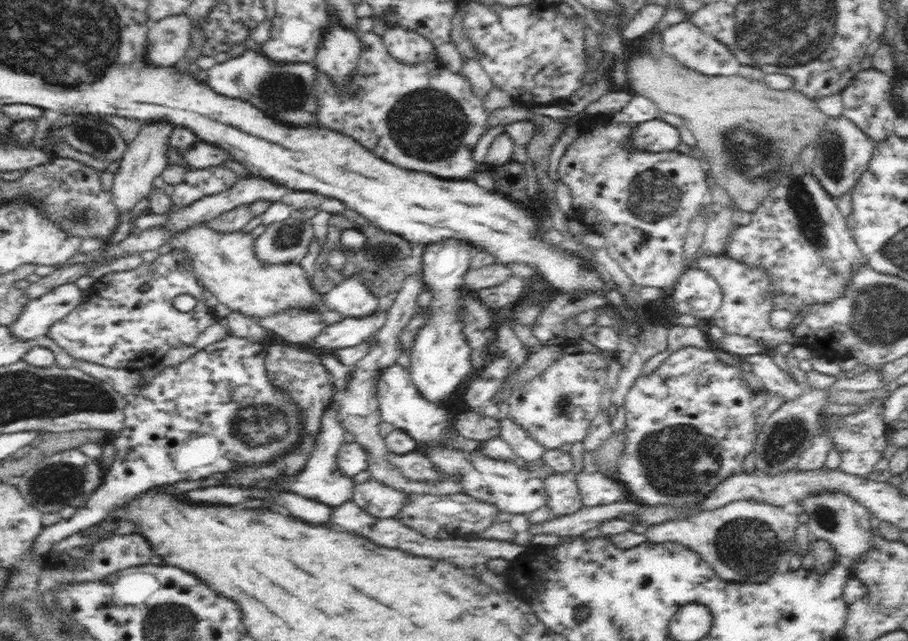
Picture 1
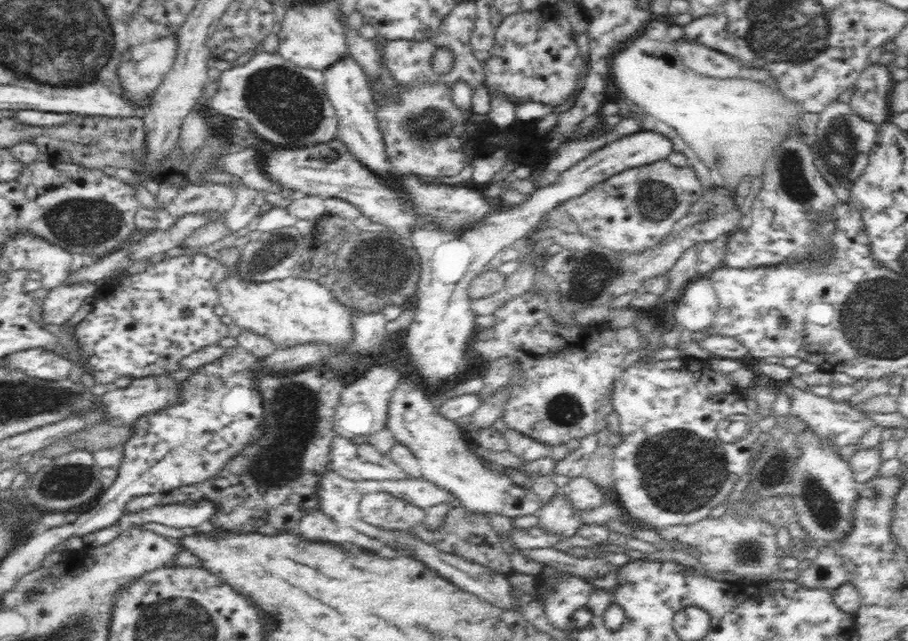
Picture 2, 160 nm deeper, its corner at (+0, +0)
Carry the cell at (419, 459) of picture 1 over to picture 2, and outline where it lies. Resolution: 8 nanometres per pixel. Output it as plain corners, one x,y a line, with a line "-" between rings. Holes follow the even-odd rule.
334,436
329,452
330,467
340,476
352,481
387,480
393,476
405,480
420,475
416,467
408,469
395,464
389,454
378,452
368,443
354,444
350,439

